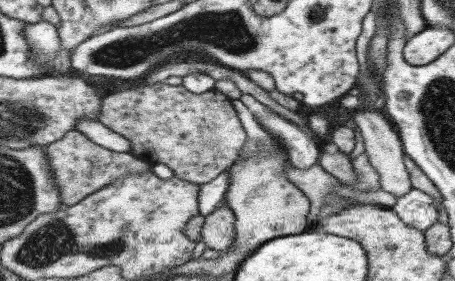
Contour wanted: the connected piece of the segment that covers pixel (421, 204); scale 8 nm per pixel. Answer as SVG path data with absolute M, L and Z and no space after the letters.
M416 189L396 198L394 205L389 208L398 215L402 223L422 232L436 222L438 211L432 205L432 197Z

